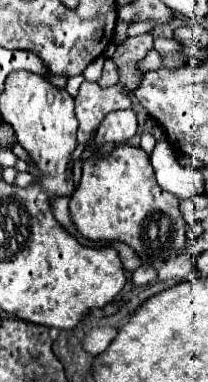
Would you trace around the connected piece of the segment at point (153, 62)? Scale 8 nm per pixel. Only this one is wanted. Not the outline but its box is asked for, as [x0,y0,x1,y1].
[140,52,162,70]

